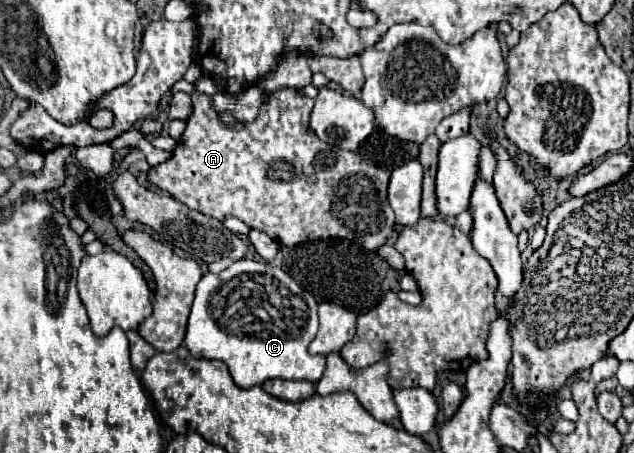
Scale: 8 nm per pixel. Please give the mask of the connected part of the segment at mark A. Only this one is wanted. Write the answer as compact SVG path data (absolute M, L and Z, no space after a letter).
M284 87L284 89L278 89L274 93L268 93L266 101L260 105L260 113L254 121L240 121L240 125L226 125L220 121L218 117L218 111L214 109L212 105L212 97L206 95L206 93L198 93L194 91L192 93L192 103L194 103L194 111L192 115L188 117L186 121L186 131L182 133L182 137L178 139L178 145L176 149L172 151L172 157L164 163L160 163L158 167L152 167L150 173L148 173L148 181L158 185L160 189L168 191L174 199L182 201L184 205L188 205L190 209L196 209L204 215L210 215L210 217L216 217L216 219L224 219L226 215L234 215L238 217L240 221L244 221L250 229L260 229L264 231L268 237L272 237L278 245L284 245L284 247L294 247L298 243L304 243L304 241L314 241L314 239L330 239L330 237L342 237L342 239L354 239L358 237L358 225L360 225L360 213L364 213L366 207L372 207L368 209L368 213L364 213L364 243L360 247L368 249L368 251L376 251L378 247L382 247L388 237L392 235L394 231L394 213L388 205L388 197L386 197L386 191L388 191L388 171L382 171L382 169L376 169L374 165L370 163L364 163L364 159L358 155L358 153L352 153L352 151L344 151L340 147L332 147L324 141L320 141L310 129L308 129L308 113L312 113L312 105L314 101L310 97L306 97L300 89L292 89L292 87Z

